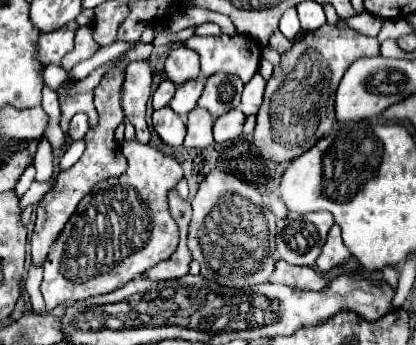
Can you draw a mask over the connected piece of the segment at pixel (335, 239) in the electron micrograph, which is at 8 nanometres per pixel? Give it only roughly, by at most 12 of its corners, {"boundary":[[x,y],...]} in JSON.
{"boundary":[[337,224],[329,230],[317,258],[319,272],[341,266],[351,252],[341,240]]}

